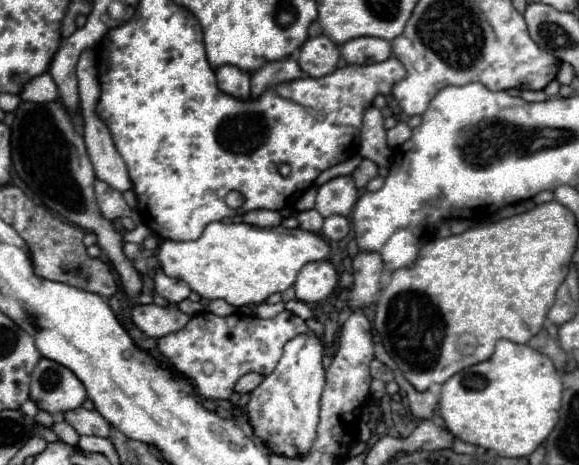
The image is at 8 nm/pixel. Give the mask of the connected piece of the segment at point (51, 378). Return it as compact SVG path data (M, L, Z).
M42 358L32 372L30 398L40 410L50 414L62 414L82 406L86 400L86 388L66 366Z

